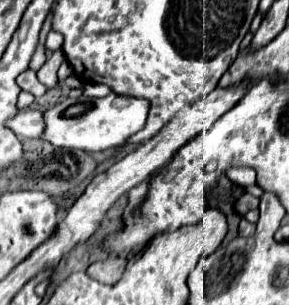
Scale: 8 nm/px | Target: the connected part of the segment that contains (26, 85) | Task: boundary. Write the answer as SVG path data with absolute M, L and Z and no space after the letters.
M33 69L23 71L23 73L17 77L17 83L19 83L19 87L21 87L23 91L29 91L29 93L31 93L31 95L35 95L35 97L41 97L41 95L45 95L45 93L47 93L47 87L45 87L45 85L41 85L41 83L37 81L37 77L35 77L35 71L33 71Z

